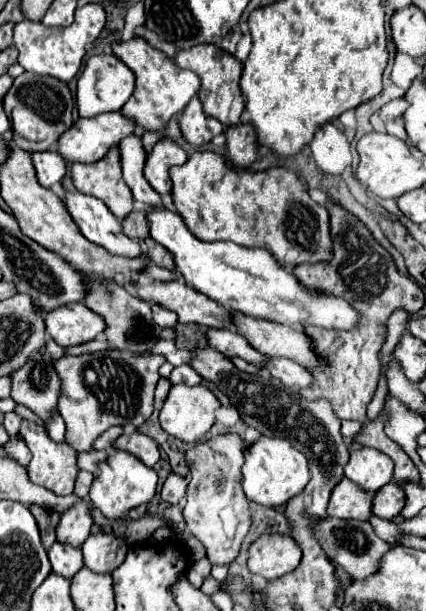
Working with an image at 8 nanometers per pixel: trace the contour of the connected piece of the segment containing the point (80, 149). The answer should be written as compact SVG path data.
M120 111L98 115L96 119L78 119L58 139L58 153L70 163L96 163L110 147L136 133L136 123Z

